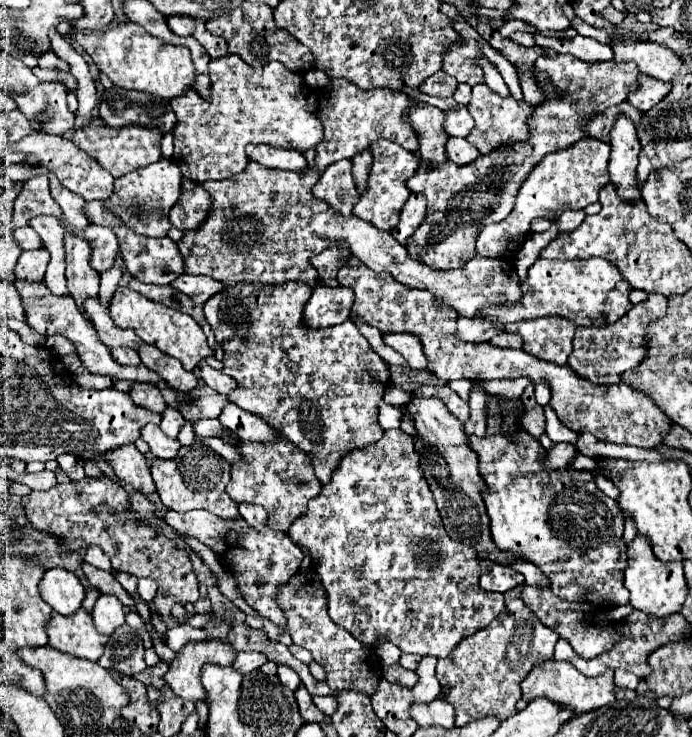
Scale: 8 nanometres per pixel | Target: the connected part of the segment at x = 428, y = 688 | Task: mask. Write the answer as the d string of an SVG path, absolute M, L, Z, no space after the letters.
M423 657L423 661L417 667L417 675L419 675L419 683L417 687L413 687L413 703L431 703L433 699L437 699L441 685L437 683L435 677L435 665L437 665L437 657Z

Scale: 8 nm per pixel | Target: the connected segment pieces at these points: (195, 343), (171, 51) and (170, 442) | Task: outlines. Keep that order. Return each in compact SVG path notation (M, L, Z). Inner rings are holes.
M119 289L111 299L109 313L117 327L133 329L145 343L155 345L163 353L179 359L181 365L189 371L193 371L193 367L197 367L201 359L213 355L213 349L207 345L201 325L193 317L189 317L177 309L169 309L163 303L149 301L133 289Z
M129 21L101 33L73 33L71 37L91 55L101 73L105 73L117 87L173 99L177 95L185 95L185 89L191 89L197 81L189 49L163 43L149 35L139 23Z
M145 425L141 429L141 439L149 445L151 453L155 457L161 457L161 459L173 459L181 447L181 443L177 439L169 439L161 429L159 425Z

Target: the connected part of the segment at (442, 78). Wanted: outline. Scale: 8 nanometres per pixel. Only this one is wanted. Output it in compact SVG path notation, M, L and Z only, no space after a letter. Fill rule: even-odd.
M445 71L435 73L433 77L425 79L423 85L421 85L421 91L423 93L433 95L433 97L441 97L441 99L453 97L455 95L455 89L457 89L457 81L451 75L447 75Z

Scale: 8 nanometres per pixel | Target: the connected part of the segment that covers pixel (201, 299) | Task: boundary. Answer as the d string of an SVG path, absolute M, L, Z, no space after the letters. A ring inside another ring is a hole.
M179 275L173 283L173 289L189 295L193 299L193 303L203 305L209 297L213 297L215 293L219 293L225 285L221 281L215 281L213 277L205 277L205 275Z

